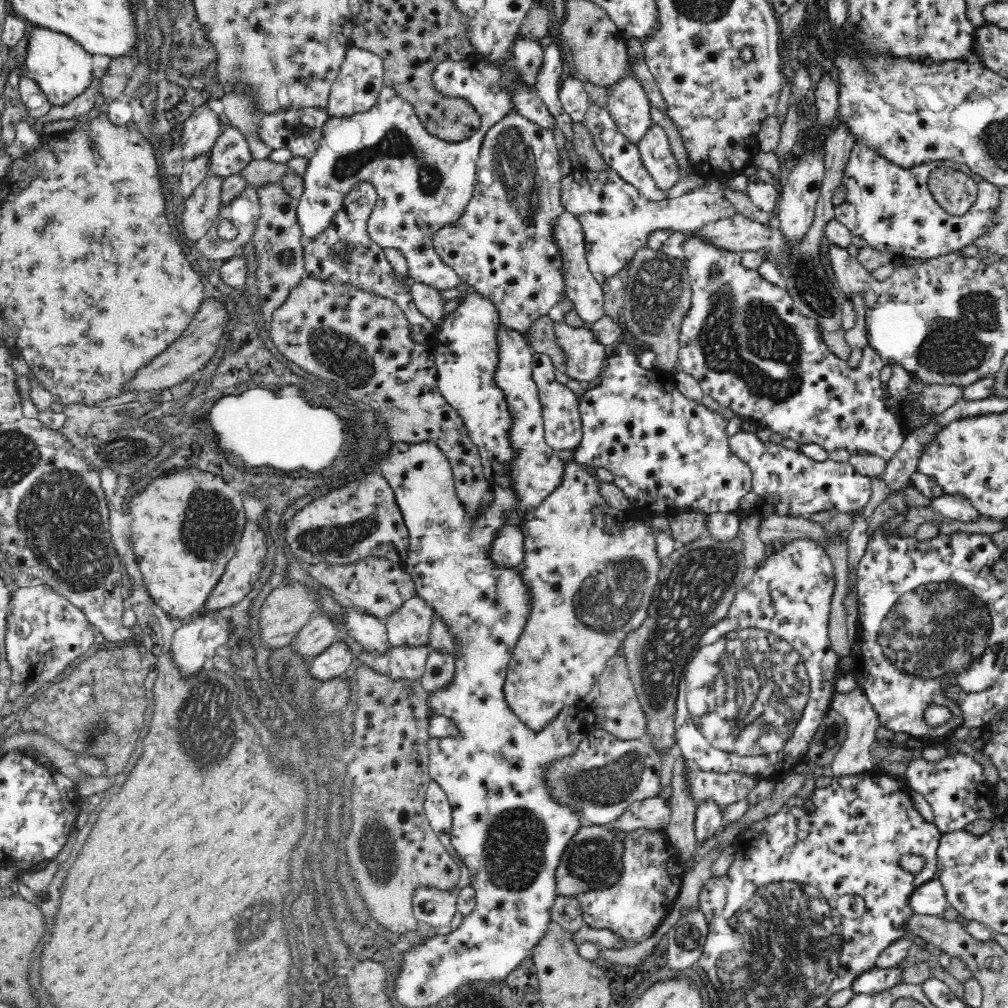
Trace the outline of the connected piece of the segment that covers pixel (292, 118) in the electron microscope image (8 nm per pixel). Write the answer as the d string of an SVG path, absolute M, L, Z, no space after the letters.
M290 104L284 108L266 113L266 128L261 128L261 136L272 148L287 147L293 156L303 156L311 159L320 146L324 126L331 120L331 114L324 106L297 106Z

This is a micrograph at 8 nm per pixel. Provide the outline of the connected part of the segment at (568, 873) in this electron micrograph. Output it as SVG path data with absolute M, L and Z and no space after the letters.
M616 822L606 825L584 824L566 847L565 855L562 856L561 864L557 868L557 891L562 896L577 896L592 891L606 891L620 884L626 867L626 834L628 831L617 828Z

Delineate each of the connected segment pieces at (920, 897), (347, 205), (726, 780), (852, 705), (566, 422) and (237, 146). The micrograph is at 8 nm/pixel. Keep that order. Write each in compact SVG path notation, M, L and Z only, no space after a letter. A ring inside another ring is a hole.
M937 877L927 880L913 892L912 905L916 914L944 914L950 906L944 884Z
M366 182L356 184L346 195L343 207L334 216L330 226L305 242L305 268L309 272L318 272L318 268L322 268L322 272L330 272L330 276L337 277L337 280L358 281L365 285L365 288L376 289L384 297L394 298L394 301L398 302L400 308L406 313L414 338L424 341L426 338L434 336L436 329L416 307L411 293L412 279L408 274L396 272L393 264L385 255L385 248L370 240L366 220L374 208L375 202L376 191L372 185ZM346 246L348 246L348 250L346 250Z
M691 764L689 770L693 797L698 799L698 802L708 798L714 799L723 808L746 799L750 791L763 779L757 772L748 775L737 770L703 771Z
M856 687L847 693L841 693L836 690L831 697L830 703L831 708L836 709L845 718L848 732L844 744L840 747L838 754L831 764L829 773L836 778L872 769L875 766L875 762L871 753L871 746L878 740L879 728L883 726L877 709L874 708L862 687Z
M534 352L533 369L534 381L536 381L539 399L543 407L542 416L543 423L545 424L545 441L557 452L562 449L570 451L579 449L584 436L579 407L581 399L578 398L578 394L572 388L556 382L554 366L549 355Z
M233 125L226 127L211 147L211 159L212 172L224 177L243 172L254 160L248 139Z

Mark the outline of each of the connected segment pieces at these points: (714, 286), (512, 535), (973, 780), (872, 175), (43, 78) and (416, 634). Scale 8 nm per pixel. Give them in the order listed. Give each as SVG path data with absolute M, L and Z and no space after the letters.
M660 229L652 232L647 244L659 252L669 254L682 261L682 266L686 267L686 272L690 277L693 296L691 299L690 309L687 310L682 323L679 325L679 349L676 354L677 362L680 362L682 370L696 378L704 394L714 398L720 405L728 407L736 416L747 417L748 419L759 420L773 432L780 434L782 437L791 438L800 445L814 442L822 446L826 451L836 450L836 448L846 448L852 452L874 453L884 461L890 461L893 456L902 448L907 431L905 427L896 420L894 413L886 407L885 387L880 382L880 373L884 368L885 360L876 349L870 347L870 344L862 348L862 358L859 365L853 369L847 361L842 360L837 354L829 350L826 342L822 341L824 336L821 325L813 317L805 316L800 313L794 305L794 300L789 296L785 287L778 282L770 282L760 276L757 270L746 268L742 265L740 253L727 251L716 248L708 243L702 242L702 239L682 239L682 233L672 230Z
M512 525L501 532L492 549L497 560L506 565L520 565L524 562L526 547L525 538L520 527Z
M958 751L938 762L926 761L923 758L914 759L907 763L904 776L914 792L928 801L936 816L935 826L942 833L964 828L970 822L983 817L994 817L991 810L994 802L992 786L973 756Z
M856 143L851 150L851 157L842 182L847 188L846 197L841 204L835 206L835 217L841 220L854 235L863 236L870 246L886 252L897 252L904 257L936 258L961 248L966 248L966 246L972 246L997 226L997 216L1000 214L1001 208L1001 187L976 174L966 164L958 162L951 162L950 164L954 170L962 171L964 174L971 176L979 188L977 198L972 203L972 206L960 216L946 212L939 205L939 202L934 200L930 192L928 186L929 174L941 165L940 162L934 161L921 164L919 167L907 171L894 166L894 164L888 162L876 151L870 150L866 145Z
M44 27L34 29L29 37L25 62L28 68L27 76L35 80L47 94L46 98L51 106L66 106L84 90L93 86L92 55L64 32Z
M416 596L406 601L396 614L386 620L394 647L418 648L430 643L435 616L424 599Z

